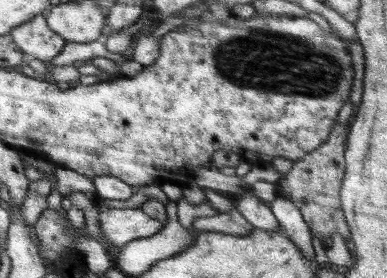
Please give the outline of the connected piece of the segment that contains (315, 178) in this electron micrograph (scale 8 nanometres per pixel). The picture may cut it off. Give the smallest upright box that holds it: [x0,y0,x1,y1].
[277,122,351,244]

